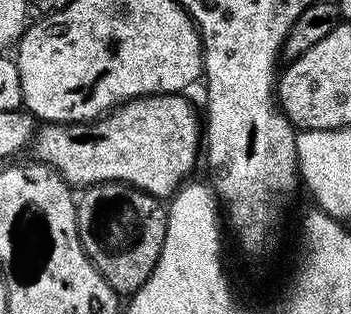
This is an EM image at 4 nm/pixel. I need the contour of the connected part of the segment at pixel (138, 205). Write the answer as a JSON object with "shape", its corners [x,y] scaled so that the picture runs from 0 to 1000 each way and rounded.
{"shape":[[[262,583],[217,624],[225,768],[276,866],[336,943],[368,946],[442,857],[476,742],[473,650],[359,583]]]}

